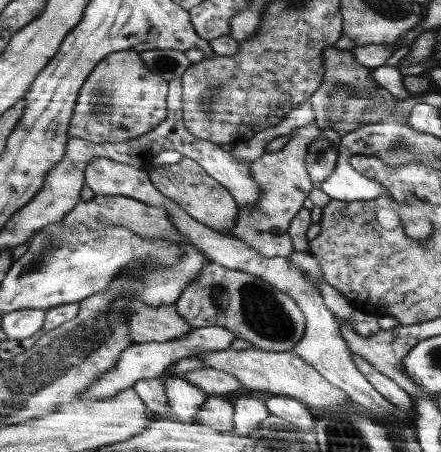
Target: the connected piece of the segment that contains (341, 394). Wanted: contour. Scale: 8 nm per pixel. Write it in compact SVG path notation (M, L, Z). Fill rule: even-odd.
M229 347L222 350L207 350L195 355L201 359L205 368L211 367L230 373L245 388L271 391L277 395L289 395L289 397L301 399L309 405L323 407L327 411L351 402L350 397L341 388L329 383L329 380L325 379L315 367L305 363L305 360L301 359L299 355L290 351L267 351L259 348L235 350Z

